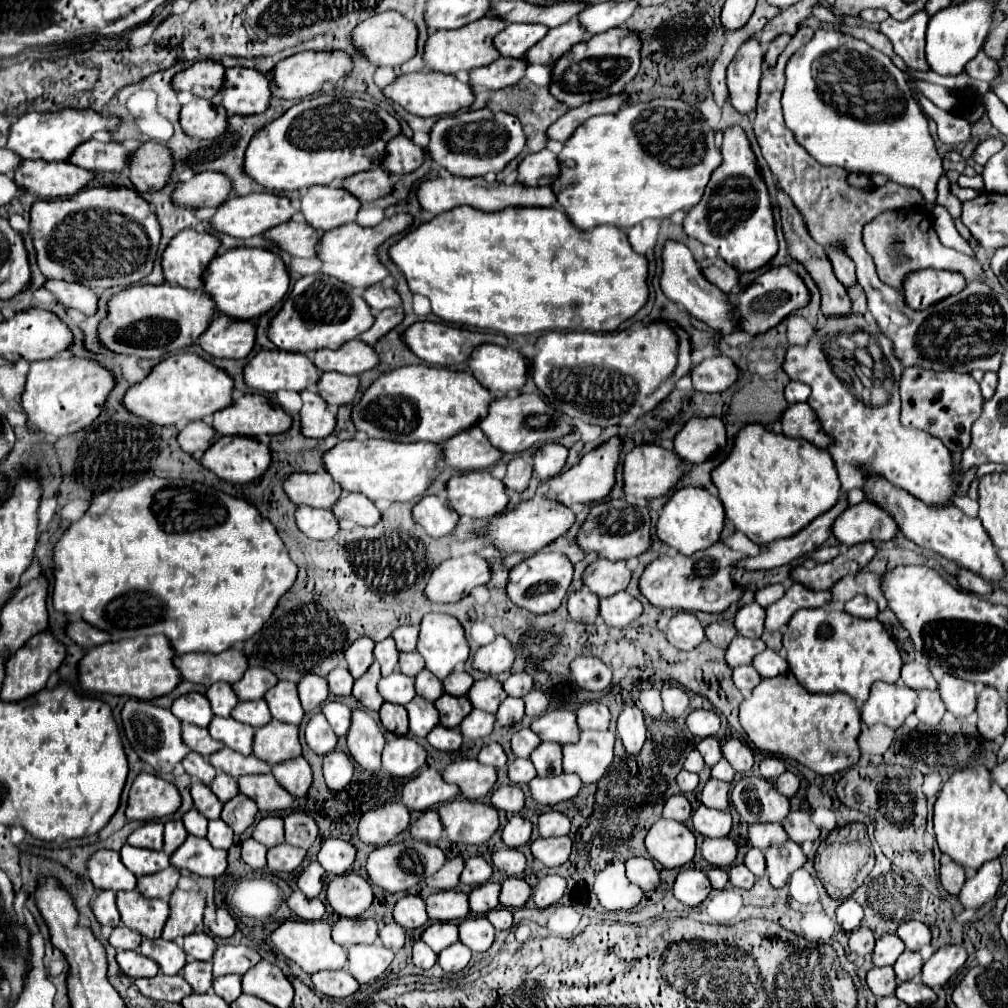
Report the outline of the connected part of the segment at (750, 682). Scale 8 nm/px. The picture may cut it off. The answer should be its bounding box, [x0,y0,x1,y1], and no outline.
[732,666,762,690]

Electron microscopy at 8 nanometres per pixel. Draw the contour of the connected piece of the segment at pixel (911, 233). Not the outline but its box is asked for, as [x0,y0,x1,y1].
[862,206,1006,294]

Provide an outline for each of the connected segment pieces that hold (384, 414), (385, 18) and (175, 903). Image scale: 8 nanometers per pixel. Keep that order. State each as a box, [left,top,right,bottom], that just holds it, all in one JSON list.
[[352,366,496,444],[352,12,418,66],[162,890,206,940]]

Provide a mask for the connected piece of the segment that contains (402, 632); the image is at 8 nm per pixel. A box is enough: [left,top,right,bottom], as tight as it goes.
[392,626,420,652]

